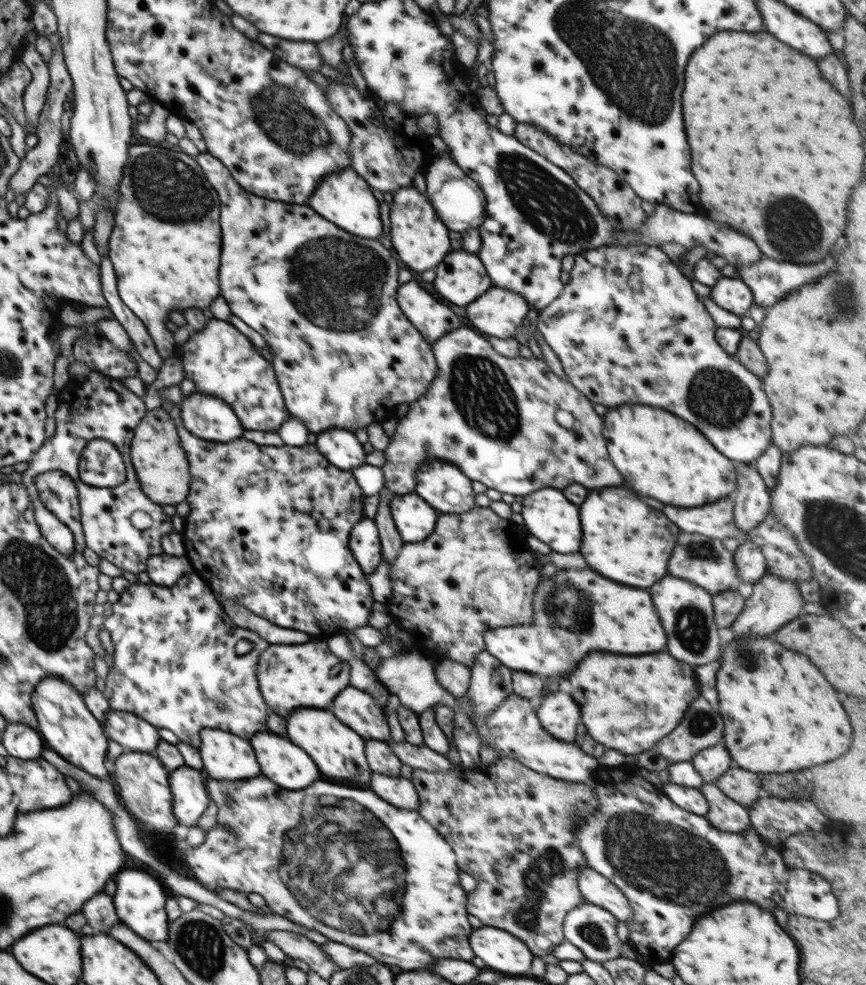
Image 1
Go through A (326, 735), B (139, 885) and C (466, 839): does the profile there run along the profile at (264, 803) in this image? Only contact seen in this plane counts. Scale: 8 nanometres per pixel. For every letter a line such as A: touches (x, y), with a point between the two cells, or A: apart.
A: touches (335, 781)
B: apart
C: touches (441, 836)

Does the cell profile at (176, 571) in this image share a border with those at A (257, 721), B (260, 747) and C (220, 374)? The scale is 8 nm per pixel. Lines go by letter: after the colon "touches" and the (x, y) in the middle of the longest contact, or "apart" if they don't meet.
A: touches (175, 582)
B: apart
C: apart

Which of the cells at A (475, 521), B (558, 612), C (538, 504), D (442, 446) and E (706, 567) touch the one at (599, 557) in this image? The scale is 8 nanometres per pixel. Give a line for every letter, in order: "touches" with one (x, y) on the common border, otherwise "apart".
A: apart
B: touches (615, 581)
C: touches (581, 528)
D: touches (605, 486)
E: touches (671, 552)

